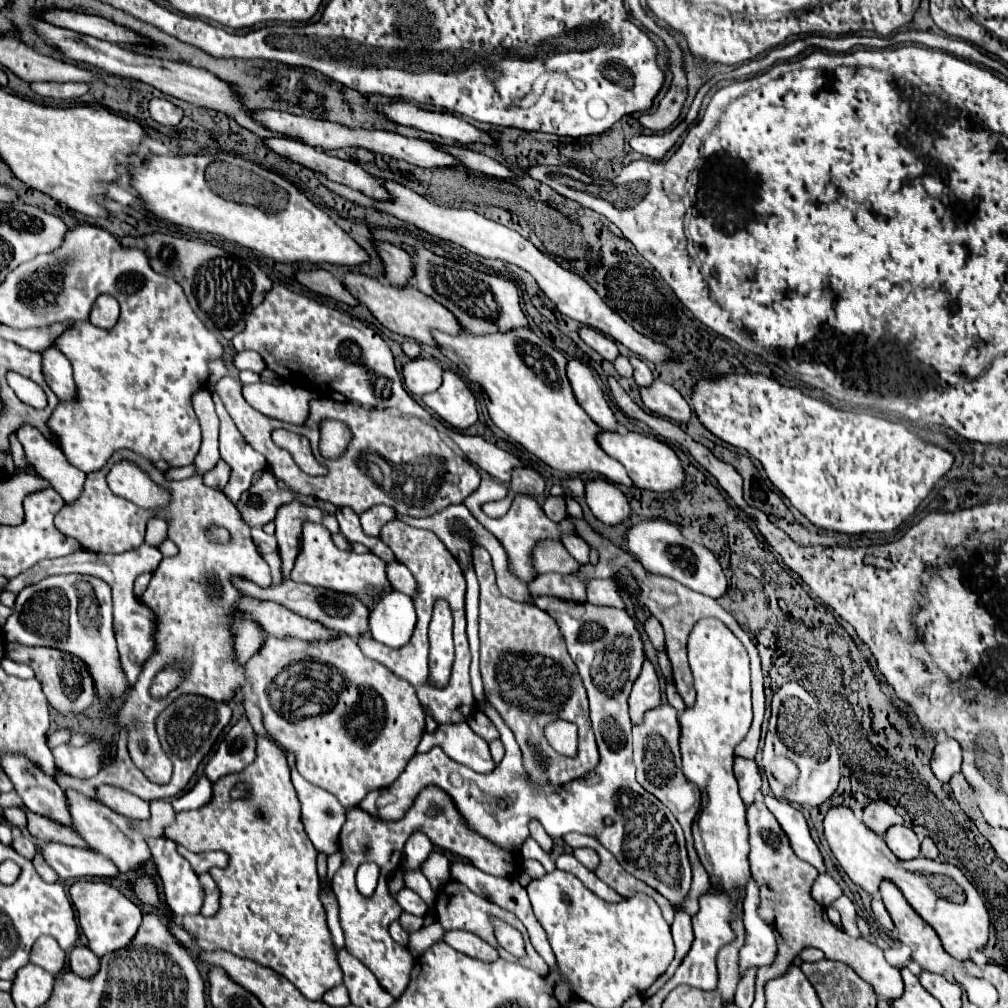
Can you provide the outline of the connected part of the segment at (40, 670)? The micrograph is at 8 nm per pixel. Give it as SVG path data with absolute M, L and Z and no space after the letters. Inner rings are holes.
M7 643L5 653L13 661L27 663L35 671L35 677L41 683L49 705L53 705L63 715L81 715L87 711L87 707L91 707L91 703L95 703L97 695L93 677L89 677L89 671L85 669L85 663L79 661L79 657L73 657L71 653L53 647L27 647L21 643Z

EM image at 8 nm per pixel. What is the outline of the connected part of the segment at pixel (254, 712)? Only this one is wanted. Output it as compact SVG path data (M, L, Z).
M243 701L245 703L245 709L247 709L247 717L249 717L249 723L253 725L253 729L255 729L255 733L257 735L265 735L267 739L271 739L273 741L273 737L269 737L269 733L267 733L267 729L263 727L263 717L261 717L261 711L259 711L259 707L253 703L253 701Z

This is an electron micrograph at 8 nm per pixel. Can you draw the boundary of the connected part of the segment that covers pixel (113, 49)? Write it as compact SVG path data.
M37 21L33 23L39 33L43 35L43 39L51 45L55 45L57 49L63 51L63 55L75 63L83 63L83 65L91 65L91 67L97 67L105 73L113 73L117 77L125 77L125 79L135 79L135 81L143 81L171 97L177 97L177 99L183 99L183 101L189 101L193 105L199 105L199 107L205 107L205 109L213 109L213 111L219 111L227 117L231 117L233 121L237 121L241 127L249 129L251 133L255 133L257 137L261 139L271 139L271 137L285 137L277 131L271 131L271 129L265 129L265 125L257 123L251 115L253 111L245 107L243 103L243 95L239 91L235 91L231 85L225 85L225 81L221 81L217 75L209 73L207 69L201 69L201 67L193 67L193 65L187 65L187 63L181 63L181 61L167 61L167 59L157 59L157 57L149 57L149 55L141 55L141 53L135 53L131 49L123 49L115 43L109 43L109 41L101 41L101 39L95 39L95 37L89 37L89 35L81 35L81 33L75 33L75 31L69 31L69 29L61 29L61 27L55 27L51 23L45 23L45 21Z

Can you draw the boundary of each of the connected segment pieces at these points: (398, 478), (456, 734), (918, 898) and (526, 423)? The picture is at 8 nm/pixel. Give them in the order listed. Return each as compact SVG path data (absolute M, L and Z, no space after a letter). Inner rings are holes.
M230 343L230 347L232 349L232 353L226 354L224 357L224 362L226 362L226 367L229 369L229 375L225 376L223 379L221 379L221 381L219 381L219 383L217 383L217 387L215 387L215 391L219 393L219 397L221 397L221 401L225 403L225 409L227 409L227 413L229 413L229 415L231 415L231 419L235 421L235 425L237 425L237 429L241 431L241 435L245 437L245 441L247 441L247 443L249 443L249 445L251 445L251 447L253 447L255 451L259 451L259 453L263 453L263 457L265 457L265 459L267 459L267 463L269 463L269 469L273 471L273 475L275 475L275 477L277 477L279 481L283 481L283 483L285 483L285 485L287 485L287 487L289 487L291 491L295 491L295 493L301 493L301 495L311 495L311 497L315 497L315 499L321 499L321 501L329 501L329 503L333 503L335 507L345 507L345 505L347 505L347 507L351 507L351 509L353 509L355 513L363 513L363 511L367 511L367 509L369 509L369 507L373 507L373 505L387 505L387 507L393 507L393 509L395 509L397 513L401 513L401 515L411 515L411 517L427 517L427 515L431 515L433 511L441 511L441 509L445 509L447 505L455 505L455 503L463 503L463 501L465 501L465 497L469 497L469 495L478 488L481 482L481 475L479 475L479 471L477 471L477 467L475 467L475 465L471 465L471 463L469 463L469 461L465 459L465 457L461 457L461 455L457 455L457 453L455 453L455 451L453 451L451 447L447 447L447 445L445 445L445 443L443 443L443 441L439 439L439 433L437 433L437 429L435 429L435 427L431 427L431 425L427 425L427 423L423 423L423 421L421 421L421 419L417 419L417 417L409 417L409 419L407 419L407 417L397 417L397 415L389 415L389 413L385 413L385 411L379 411L379 409L363 409L363 407L361 407L359 403L337 403L337 401L333 401L333 399L329 399L329 397L321 397L321 399L313 399L313 401L311 401L311 415L309 415L309 419L305 421L305 425L301 425L301 427L297 427L297 425L289 425L289 423L281 423L281 421L277 421L277 419L271 419L271 417L265 417L265 415L261 415L261 413L257 413L257 411L255 411L255 409L253 409L253 407L251 407L249 403L245 403L245 399L243 399L243 395L241 394L242 387L239 381L239 370L232 363L233 357L235 356L237 352L233 349L233 347L231 346L231 343ZM325 419L337 419L337 421L341 421L341 423L345 421L345 425L349 427L349 431L351 431L351 435L353 435L353 437L351 437L351 443L349 443L349 445L347 445L347 449L345 449L345 453L343 453L341 457L337 457L337 459L325 459L325 457L321 457L321 453L319 453L319 427L321 427L321 421L325 421ZM287 427L289 427L289 431L295 431L295 433L299 433L299 435L305 435L305 437L309 439L310 445L311 447L313 447L313 455L316 457L316 459L320 463L323 463L323 465L327 465L327 467L329 467L329 473L327 473L325 477L311 477L311 475L307 475L307 473L303 473L303 471L301 471L301 469L297 467L297 463L293 461L293 457L291 457L291 453L287 453L287 451L283 451L283 449L279 449L279 447L277 447L277 445L275 445L275 443L271 441L271 431L273 431L273 429L287 429Z
M445 723L435 733L425 733L417 747L417 753L425 753L439 745L453 761L463 763L479 773L489 773L495 763L489 753L487 741L471 731L467 723Z
M831 807L825 815L825 839L835 859L847 877L875 895L879 891L881 879L893 881L909 901L909 905L937 931L943 949L959 961L971 959L971 951L983 949L989 939L989 913L985 901L971 885L971 881L955 865L937 863L927 857L917 857L913 861L899 861L889 853L889 847L879 839L869 827L865 827L849 807Z
M527 327L489 335L447 335L433 331L433 339L439 351L451 359L465 377L481 385L487 395L491 421L529 453L567 475L595 473L625 487L633 485L625 467L597 445L595 435L601 429L577 405L565 377L567 357L553 345Z

